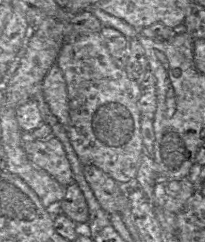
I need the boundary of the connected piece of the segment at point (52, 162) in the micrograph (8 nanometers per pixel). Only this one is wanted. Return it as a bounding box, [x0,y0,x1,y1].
[23,132,76,185]

